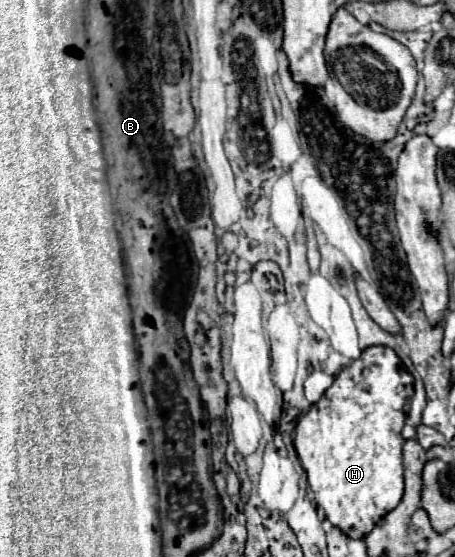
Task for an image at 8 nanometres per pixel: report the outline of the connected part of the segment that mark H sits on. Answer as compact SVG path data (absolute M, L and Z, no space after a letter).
M368 347L348 367L344 367L326 393L316 401L296 425L294 449L308 475L308 485L314 493L314 503L324 511L326 519L352 539L366 537L374 525L390 513L404 493L402 467L402 427L404 403L414 393L414 377L406 371L400 357L390 347Z

